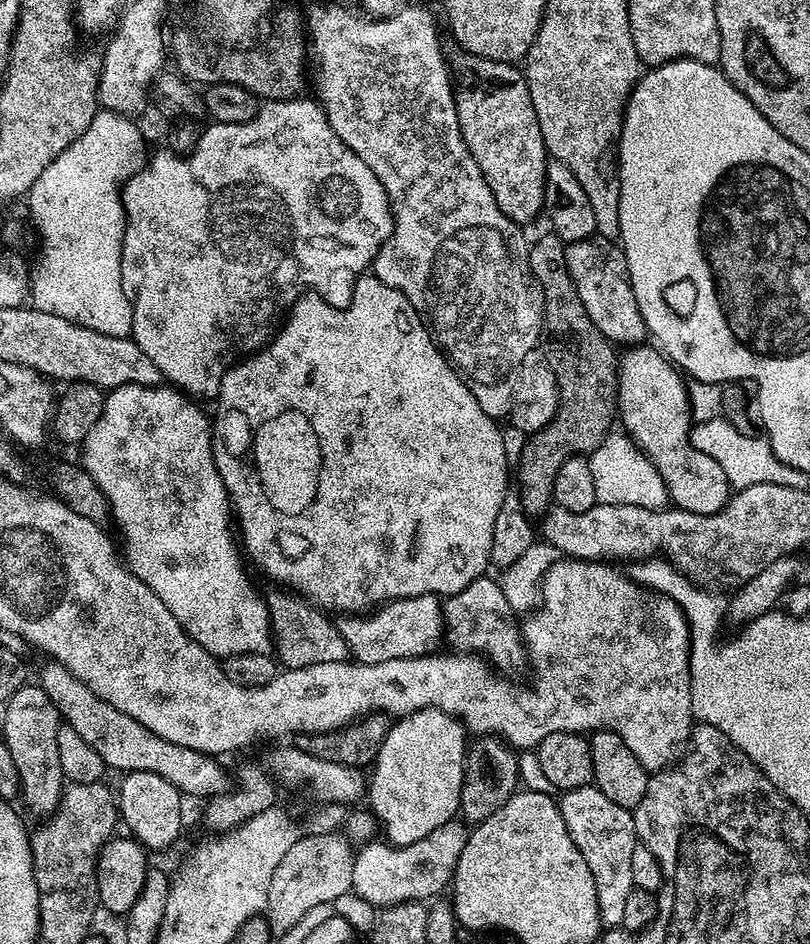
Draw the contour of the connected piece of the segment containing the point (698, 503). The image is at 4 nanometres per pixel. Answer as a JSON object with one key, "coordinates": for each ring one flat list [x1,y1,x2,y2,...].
{"coordinates":[[644,346,629,347,626,351,628,353,625,356,623,353,618,360,616,406,619,423,620,420,624,423,623,431,644,455,652,459,652,464,662,474,664,484,668,487,669,499,675,507,684,509,688,513,703,516,715,515,727,507,728,498,732,494,732,487,726,478,726,472,718,462,715,462,714,458,697,453,691,446,691,427,694,419,690,411,687,383,679,369,659,347,642,347]]}

